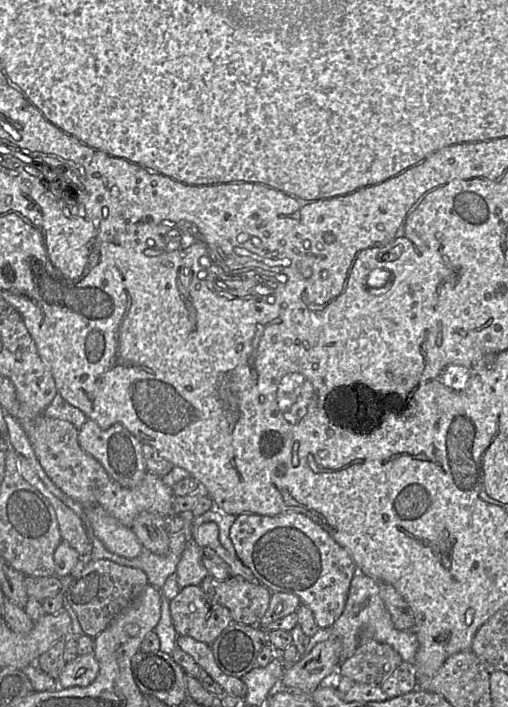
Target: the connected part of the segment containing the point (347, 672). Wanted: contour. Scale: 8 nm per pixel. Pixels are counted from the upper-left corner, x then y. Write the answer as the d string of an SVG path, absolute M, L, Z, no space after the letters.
M362 628L357 647L351 657L341 662L339 674L358 684L381 686L402 663L391 646L364 637Z

